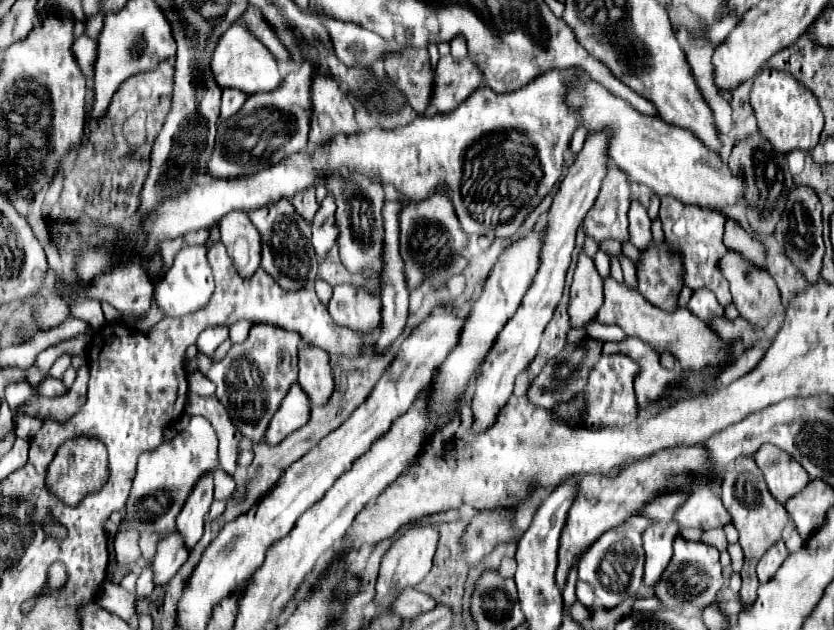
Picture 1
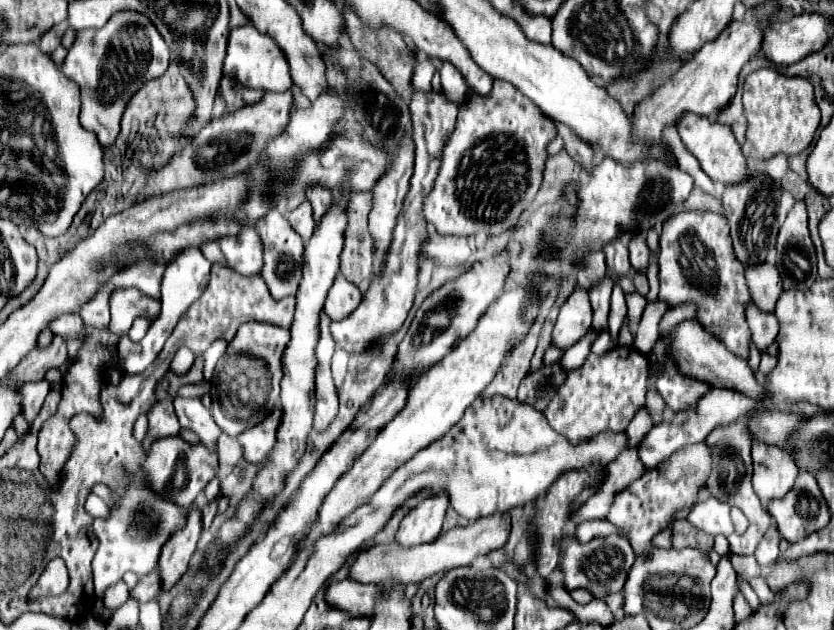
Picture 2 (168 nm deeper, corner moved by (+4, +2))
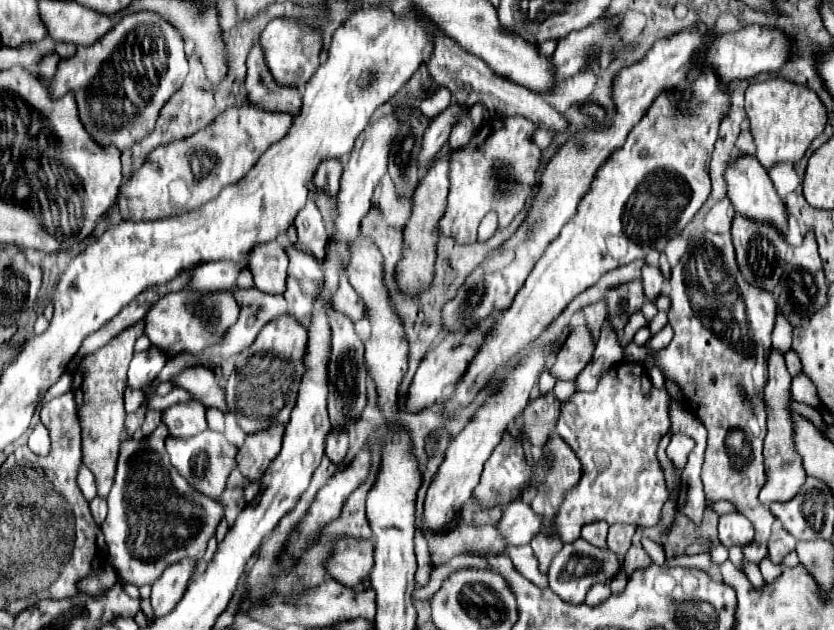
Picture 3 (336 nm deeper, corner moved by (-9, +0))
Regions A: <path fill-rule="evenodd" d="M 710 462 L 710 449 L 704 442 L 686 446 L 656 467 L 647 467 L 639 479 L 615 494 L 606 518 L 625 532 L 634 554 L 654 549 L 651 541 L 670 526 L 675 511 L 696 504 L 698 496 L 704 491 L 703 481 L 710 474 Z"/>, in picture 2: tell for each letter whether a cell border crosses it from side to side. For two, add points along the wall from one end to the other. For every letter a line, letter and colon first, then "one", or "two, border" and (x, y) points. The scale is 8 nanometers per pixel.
A: one

